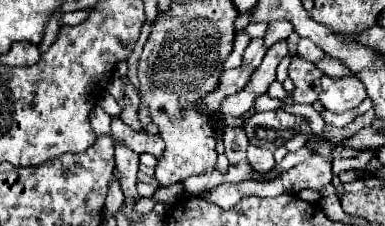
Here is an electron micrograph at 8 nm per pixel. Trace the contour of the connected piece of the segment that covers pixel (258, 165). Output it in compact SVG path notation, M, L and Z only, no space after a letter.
M254 145L248 147L248 161L250 161L250 167L254 171L260 171L260 173L266 173L274 167L272 153L268 149L260 149L260 147L254 147Z

